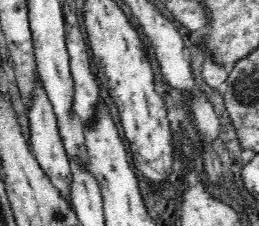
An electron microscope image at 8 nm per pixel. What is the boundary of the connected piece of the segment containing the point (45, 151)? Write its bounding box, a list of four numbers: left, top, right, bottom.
[27,78,73,209]

